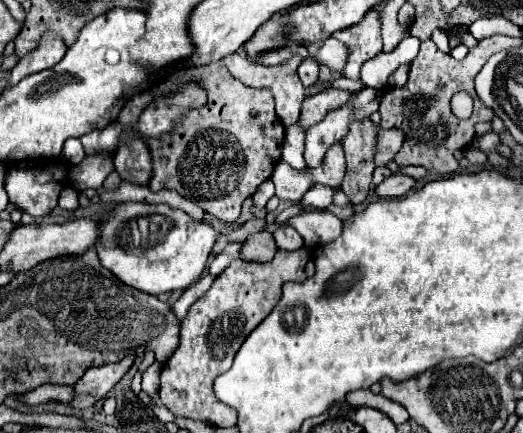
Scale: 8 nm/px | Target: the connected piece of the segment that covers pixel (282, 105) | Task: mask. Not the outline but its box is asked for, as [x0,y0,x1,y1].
[222,48,306,127]

